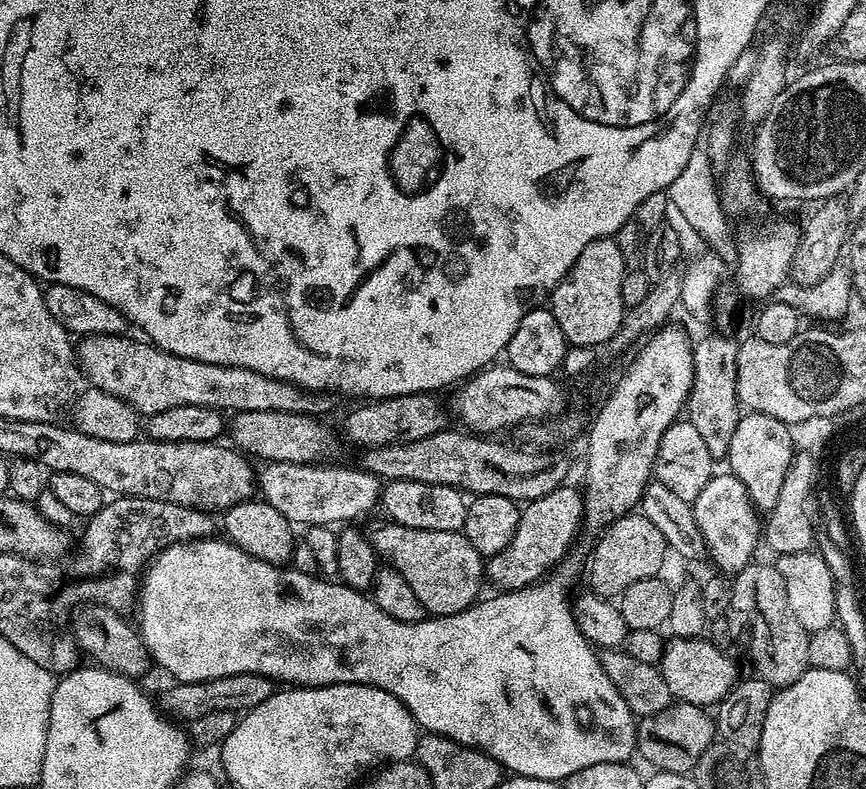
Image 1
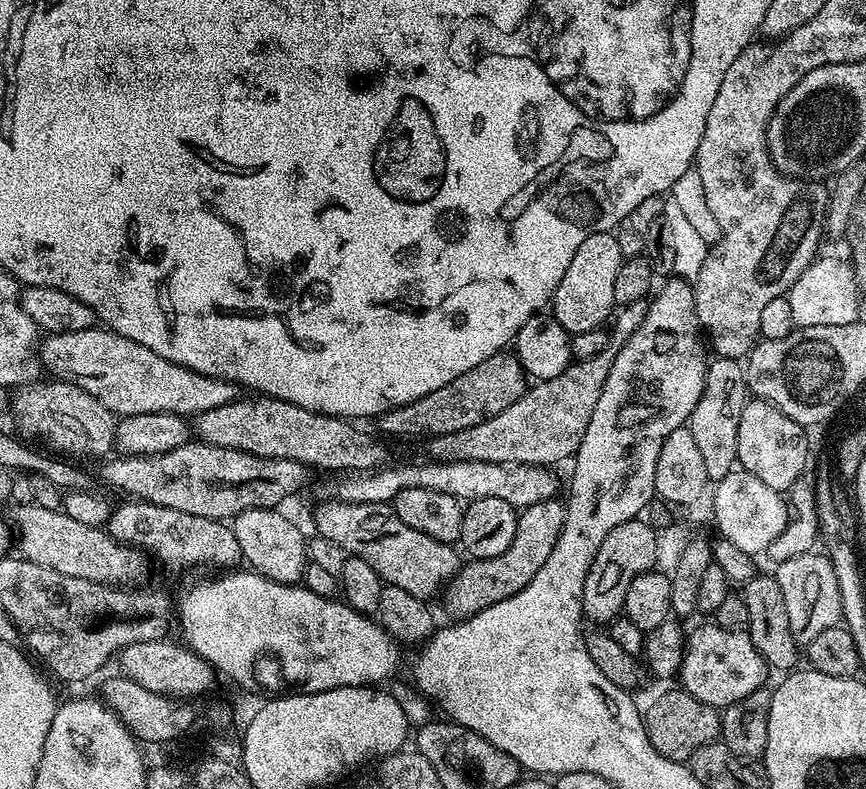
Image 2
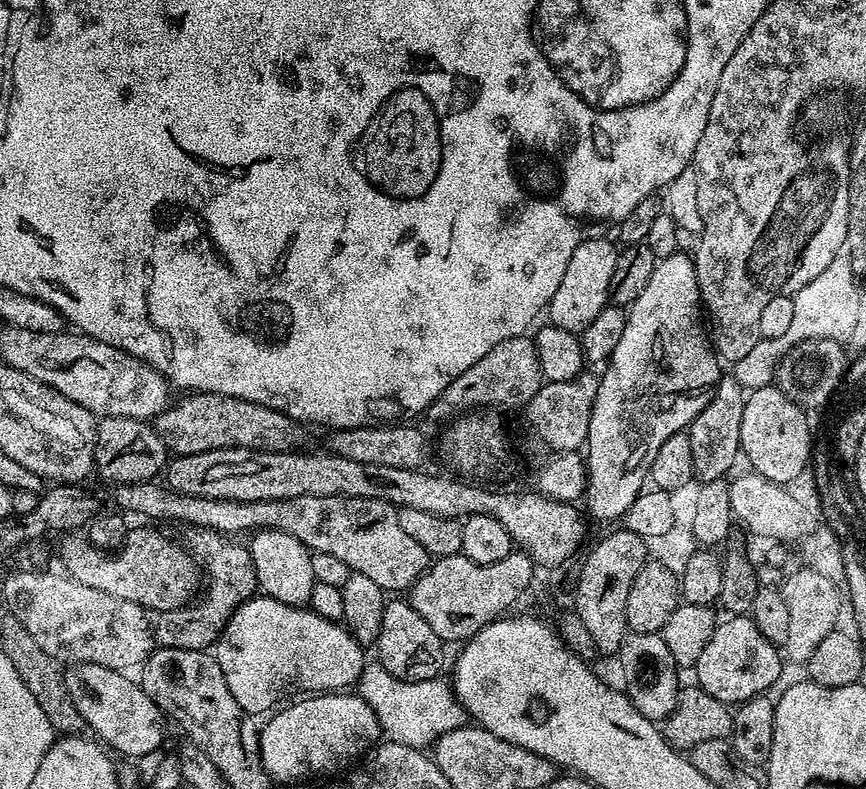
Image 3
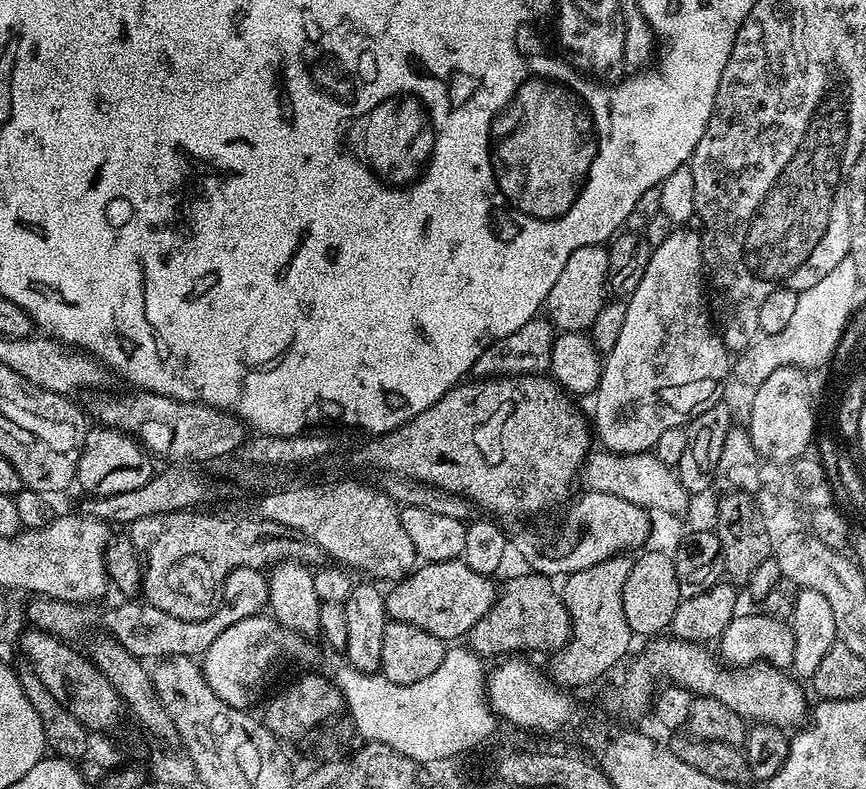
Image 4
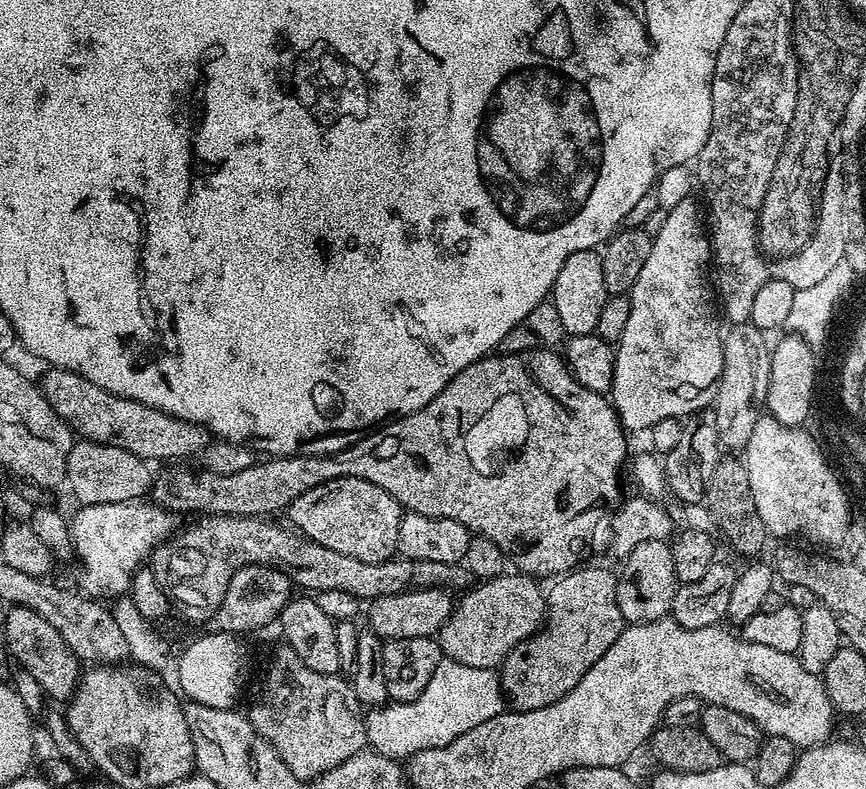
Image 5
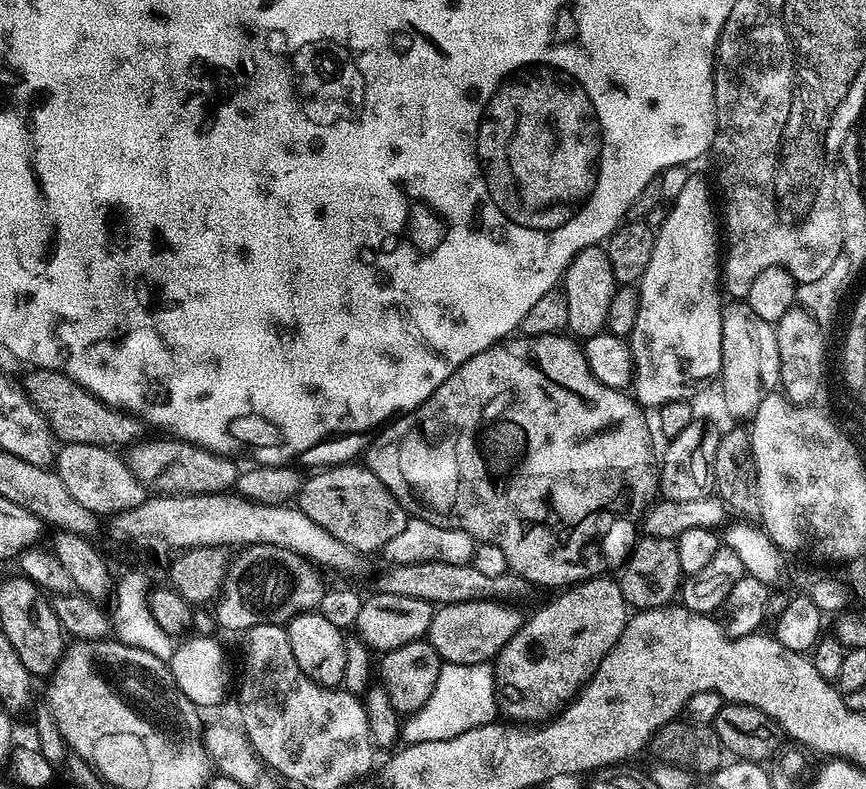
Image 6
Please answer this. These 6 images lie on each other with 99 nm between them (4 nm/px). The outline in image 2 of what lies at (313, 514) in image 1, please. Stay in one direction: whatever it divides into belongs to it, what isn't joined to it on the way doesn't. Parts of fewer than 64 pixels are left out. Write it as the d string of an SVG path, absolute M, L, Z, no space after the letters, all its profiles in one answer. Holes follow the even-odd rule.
M428 460L426 464L402 464L386 466L371 473L352 474L337 484L335 497L349 504L370 502L391 503L403 489L428 489L450 494L456 500L467 502L478 498L499 498L510 502L513 508L523 510L540 501L553 499L558 493L558 482L545 465L520 463L474 462L459 460L442 463Z

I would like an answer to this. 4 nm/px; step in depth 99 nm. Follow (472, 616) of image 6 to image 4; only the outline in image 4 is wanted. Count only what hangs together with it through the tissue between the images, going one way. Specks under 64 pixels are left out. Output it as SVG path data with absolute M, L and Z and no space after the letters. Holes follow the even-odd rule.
M525 572L510 579L504 586L501 585L497 598L490 611L471 628L468 635L468 644L472 651L481 658L527 652L526 650L546 650L546 652L559 651L572 635L572 623L569 612L565 608L564 599L559 591L554 590L551 579L539 573Z

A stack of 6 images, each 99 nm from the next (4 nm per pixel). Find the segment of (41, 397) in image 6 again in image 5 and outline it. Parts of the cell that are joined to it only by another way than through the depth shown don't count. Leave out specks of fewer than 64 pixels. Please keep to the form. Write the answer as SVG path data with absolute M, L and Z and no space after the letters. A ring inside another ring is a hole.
M49 367L46 375L38 382L40 393L50 402L53 410L59 414L64 423L72 429L77 437L85 440L93 440L106 446L118 446L118 450L126 450L134 454L140 460L155 462L155 460L172 460L168 462L180 462L183 456L199 457L200 453L210 443L210 433L201 424L195 424L182 418L174 418L162 410L154 410L142 402L134 402L130 398L122 398L110 394L110 390L102 390L94 382L82 378L77 372L71 372L65 368Z

